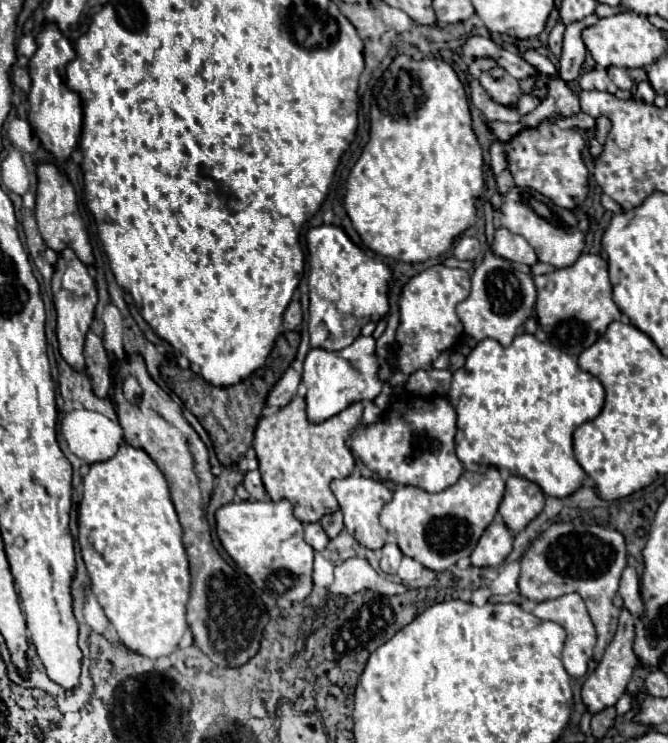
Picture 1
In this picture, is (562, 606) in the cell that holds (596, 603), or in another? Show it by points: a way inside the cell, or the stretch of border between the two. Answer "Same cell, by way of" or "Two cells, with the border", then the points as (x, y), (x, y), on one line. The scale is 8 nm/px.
Two cells, with the border (534, 604), (536, 602), (556, 599), (561, 597), (561, 595), (578, 593), (585, 602), (587, 611), (596, 629), (593, 663)

